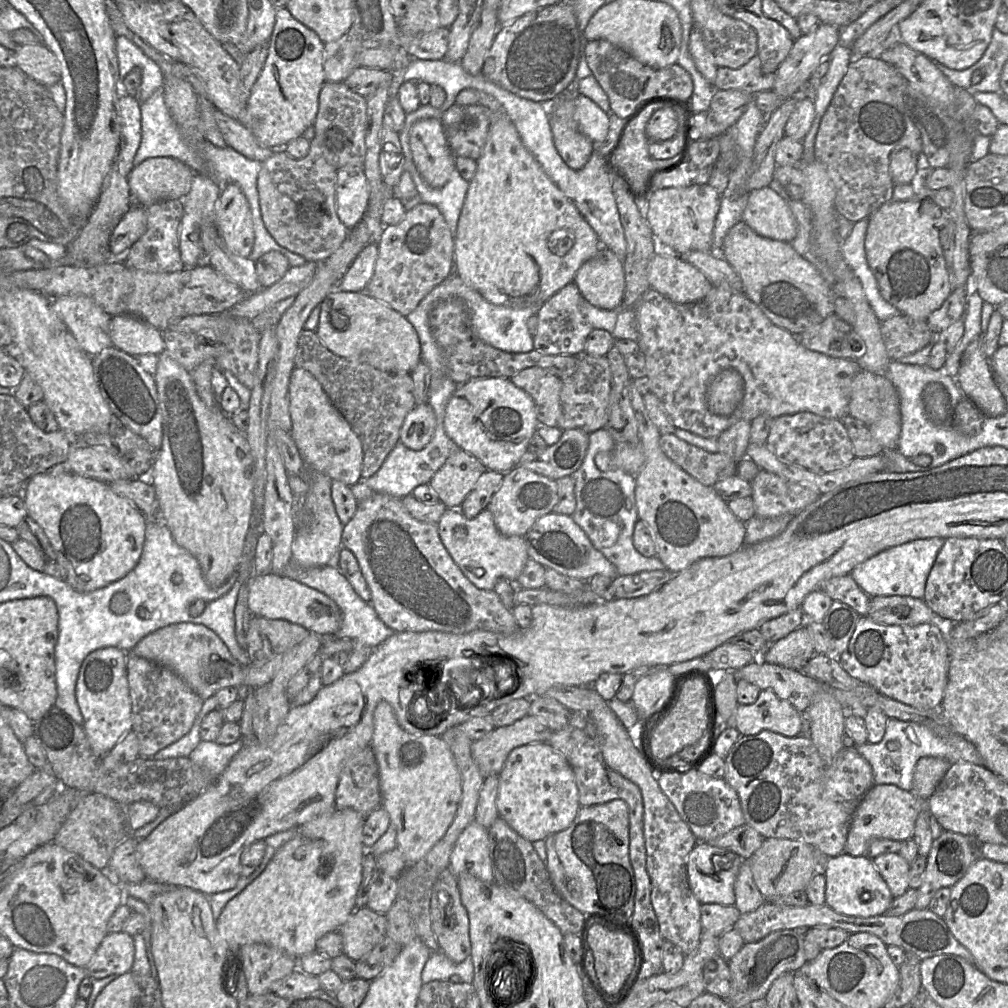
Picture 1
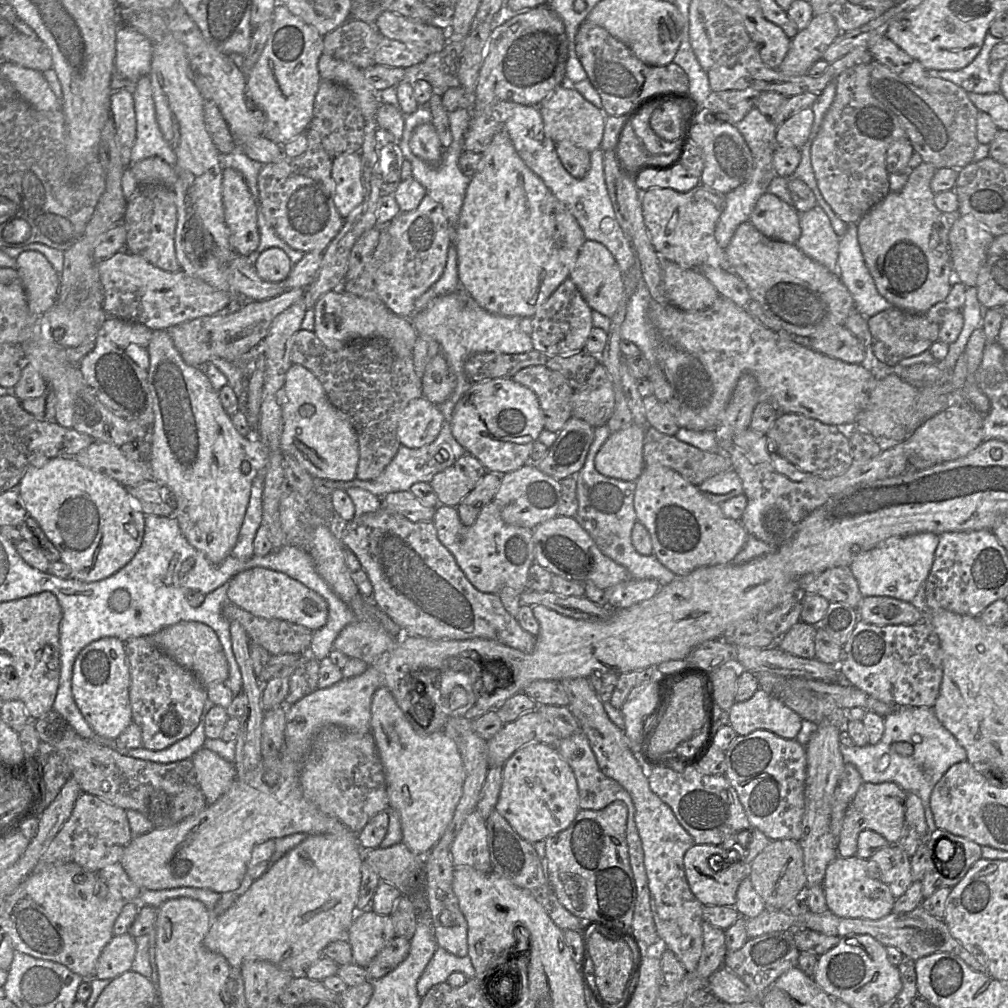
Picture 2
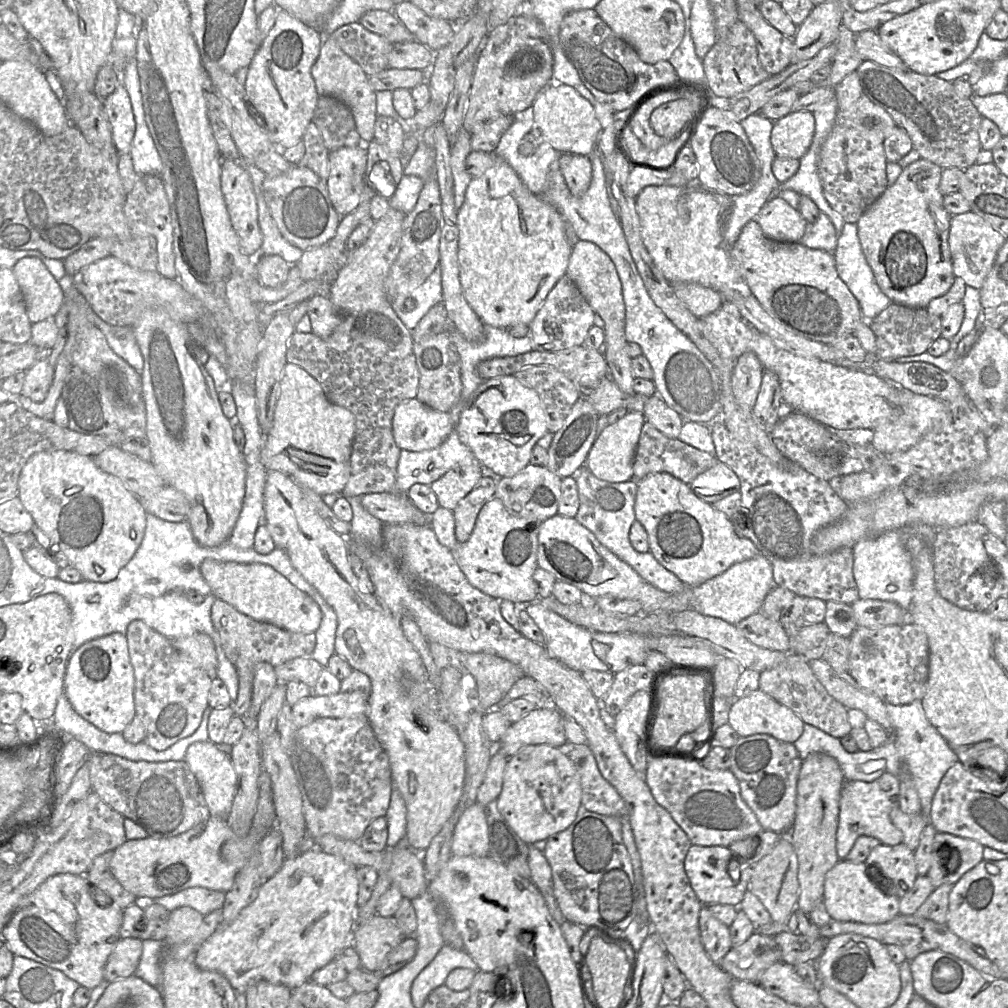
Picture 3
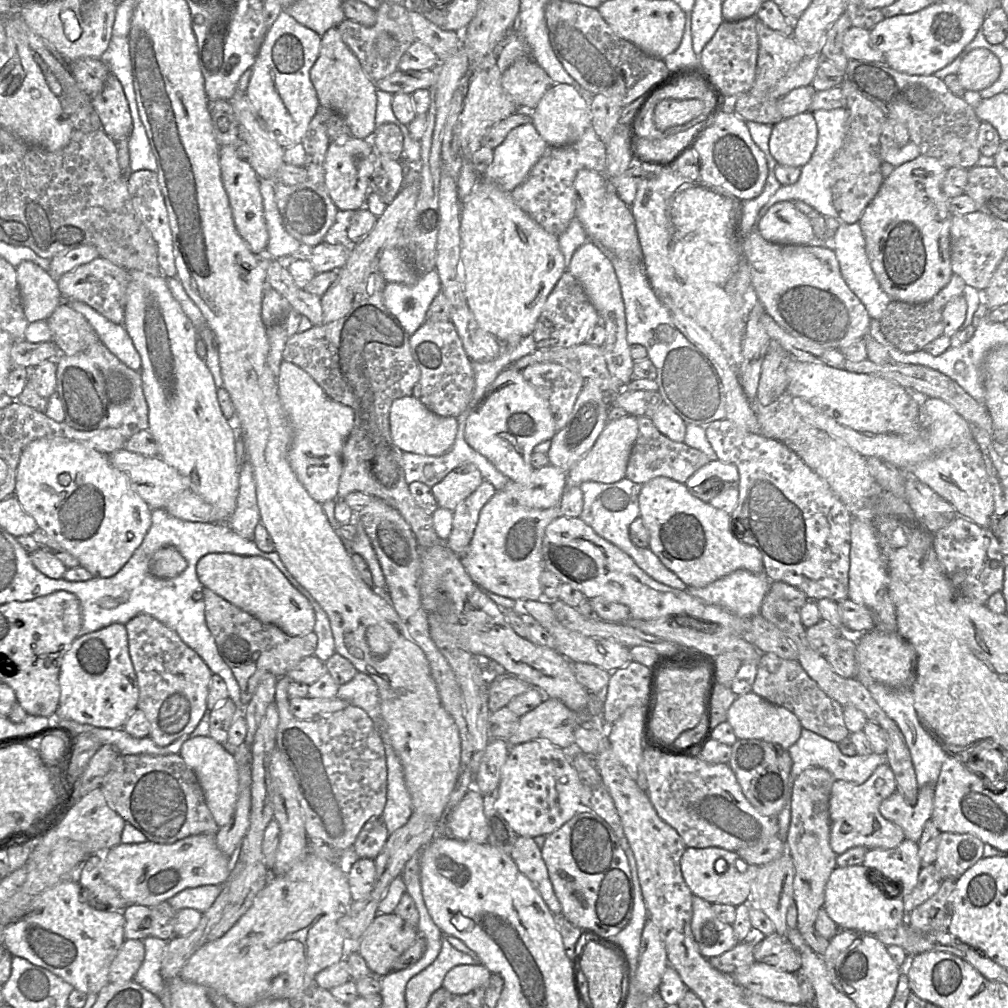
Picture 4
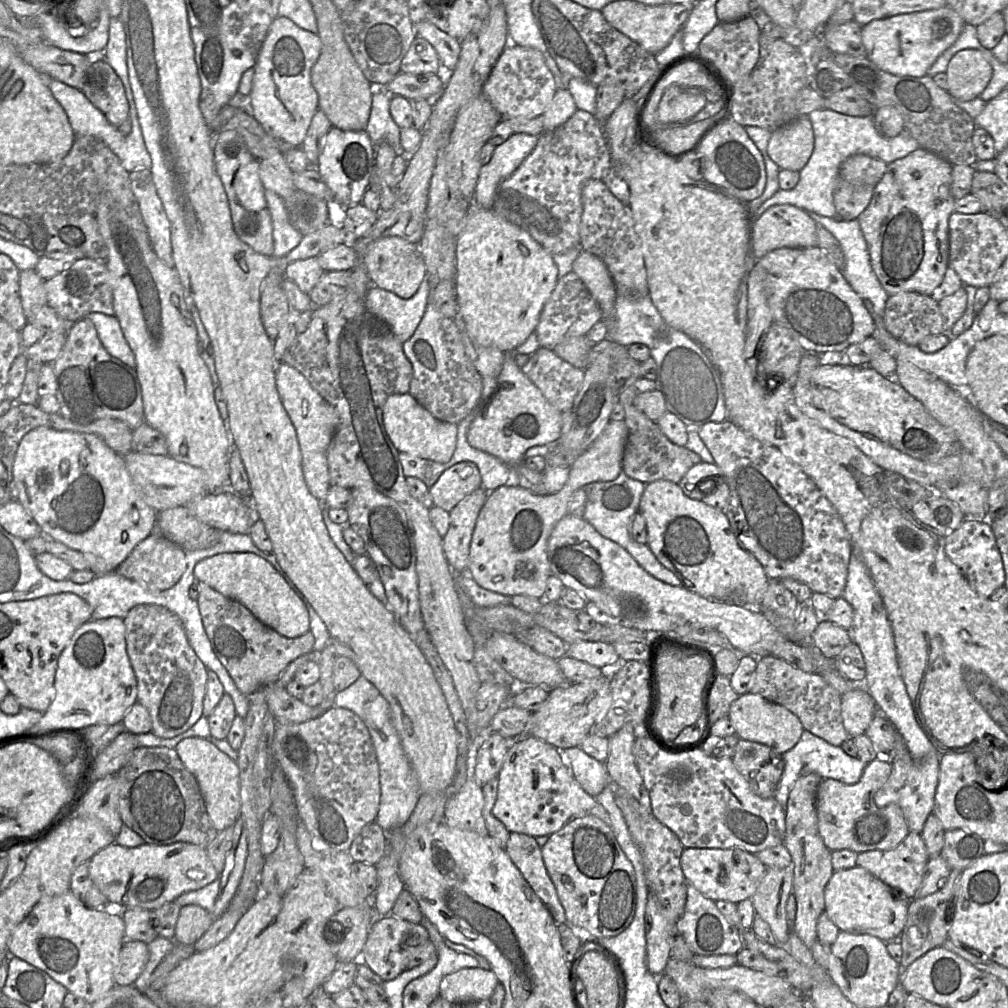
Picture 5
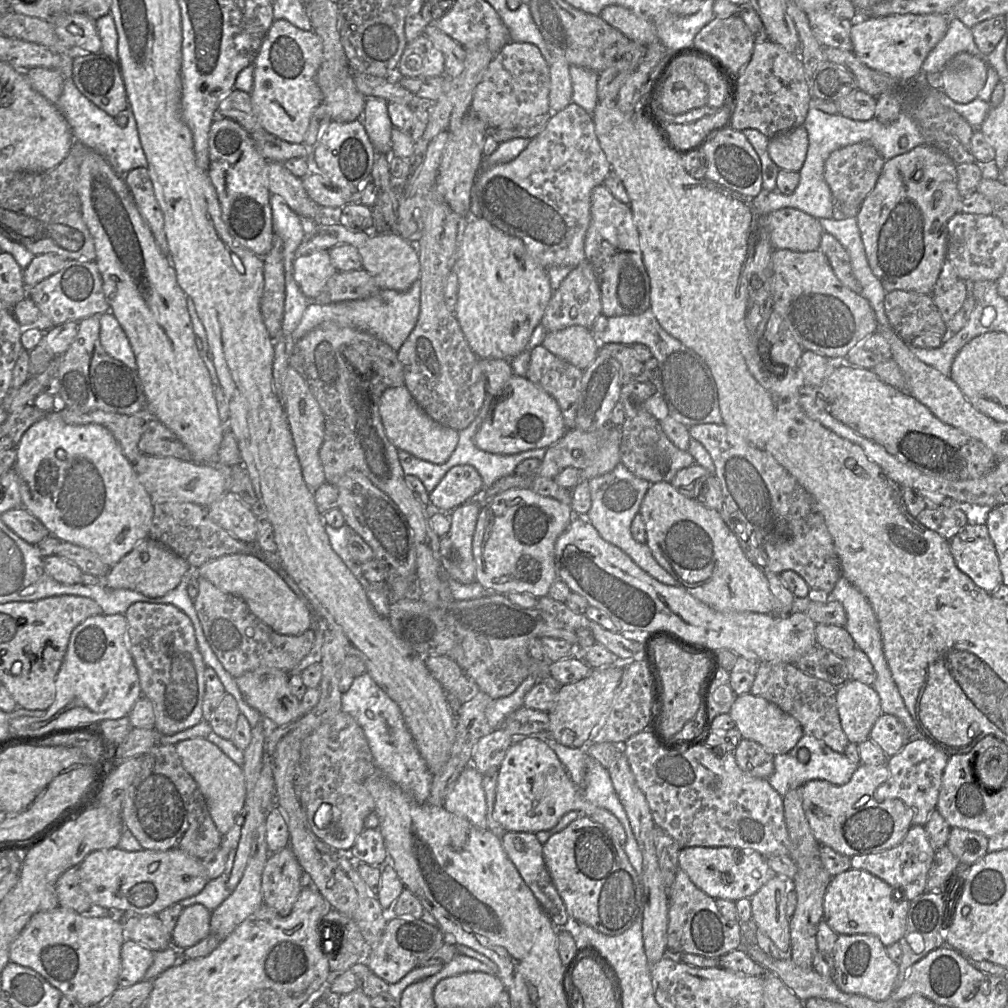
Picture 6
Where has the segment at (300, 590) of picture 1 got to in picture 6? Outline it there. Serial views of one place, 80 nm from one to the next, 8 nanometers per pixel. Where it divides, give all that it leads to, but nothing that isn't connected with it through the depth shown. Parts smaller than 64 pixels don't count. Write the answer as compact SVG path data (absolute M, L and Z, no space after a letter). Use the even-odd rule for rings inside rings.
M256 553L221 556L193 570L197 576L209 580L220 590L243 599L250 611L276 633L296 636L314 626L314 616L308 606L288 587L277 571Z

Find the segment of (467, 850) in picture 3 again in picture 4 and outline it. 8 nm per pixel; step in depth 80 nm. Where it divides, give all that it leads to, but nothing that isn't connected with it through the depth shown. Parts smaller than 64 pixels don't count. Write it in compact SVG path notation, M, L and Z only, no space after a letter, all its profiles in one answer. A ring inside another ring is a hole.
M473 786L449 816L450 837L484 844L488 840L483 795Z

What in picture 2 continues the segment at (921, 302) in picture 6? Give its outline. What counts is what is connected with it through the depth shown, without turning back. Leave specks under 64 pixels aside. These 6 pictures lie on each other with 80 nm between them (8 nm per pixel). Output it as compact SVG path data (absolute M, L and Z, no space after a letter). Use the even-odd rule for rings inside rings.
M894 306L868 318L867 323L872 335L870 358L888 366L898 365L902 359L928 350L938 340L940 330L940 325L929 321L925 314L908 312Z

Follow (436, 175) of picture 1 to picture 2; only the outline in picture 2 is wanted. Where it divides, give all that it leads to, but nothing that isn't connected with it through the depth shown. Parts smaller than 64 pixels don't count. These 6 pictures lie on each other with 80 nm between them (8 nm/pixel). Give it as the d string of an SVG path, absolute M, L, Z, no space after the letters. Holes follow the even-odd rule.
M432 123L415 127L409 141L409 148L415 156L431 165L439 164L445 150Z

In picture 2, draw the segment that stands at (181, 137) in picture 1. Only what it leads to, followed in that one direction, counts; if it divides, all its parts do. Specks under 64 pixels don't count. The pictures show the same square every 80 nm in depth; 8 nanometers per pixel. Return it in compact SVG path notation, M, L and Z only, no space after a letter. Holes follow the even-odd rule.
M149 76L138 80L132 96L136 116L136 138L130 156L131 166L150 157L159 157L174 166L176 155L164 139L157 123Z

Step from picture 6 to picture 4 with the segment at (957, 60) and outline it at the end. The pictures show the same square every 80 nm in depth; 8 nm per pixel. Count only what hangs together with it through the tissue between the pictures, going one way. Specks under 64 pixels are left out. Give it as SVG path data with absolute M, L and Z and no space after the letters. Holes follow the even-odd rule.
M976 48L963 57L956 75L965 91L980 92L996 81L1000 71L999 59L994 54Z

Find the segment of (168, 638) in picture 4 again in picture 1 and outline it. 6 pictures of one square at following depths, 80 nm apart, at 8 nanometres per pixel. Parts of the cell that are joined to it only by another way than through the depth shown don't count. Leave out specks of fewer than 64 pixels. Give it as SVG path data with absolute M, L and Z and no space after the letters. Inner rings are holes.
M126 652L126 671L132 712L132 730L139 741L139 757L148 758L186 735L204 700L172 670Z

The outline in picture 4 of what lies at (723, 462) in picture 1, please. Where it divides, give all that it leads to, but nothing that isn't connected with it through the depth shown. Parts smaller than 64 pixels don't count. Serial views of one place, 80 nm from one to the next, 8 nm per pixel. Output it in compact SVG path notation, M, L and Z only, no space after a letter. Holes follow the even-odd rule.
M644 416L636 418L638 435L631 449L626 468L626 478L634 483L644 484L660 476L685 483L698 469L710 462L703 452L687 446L684 442L674 442L664 436L650 418Z

